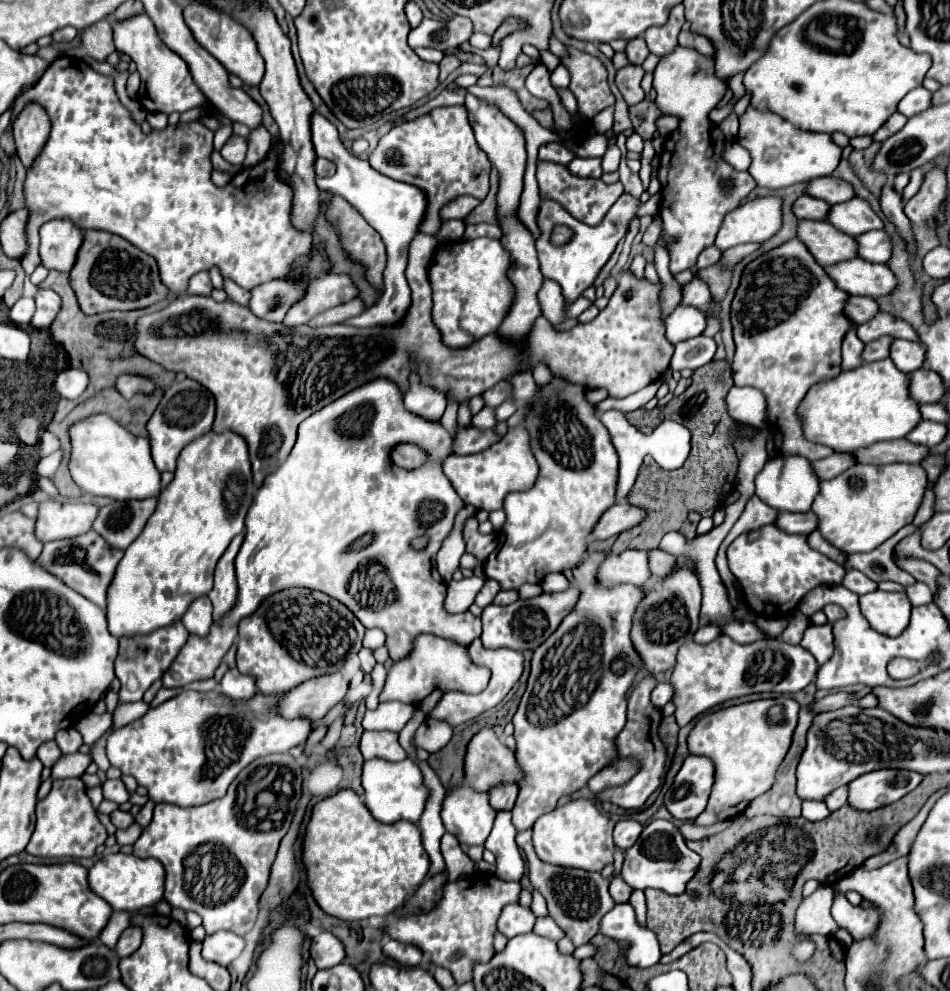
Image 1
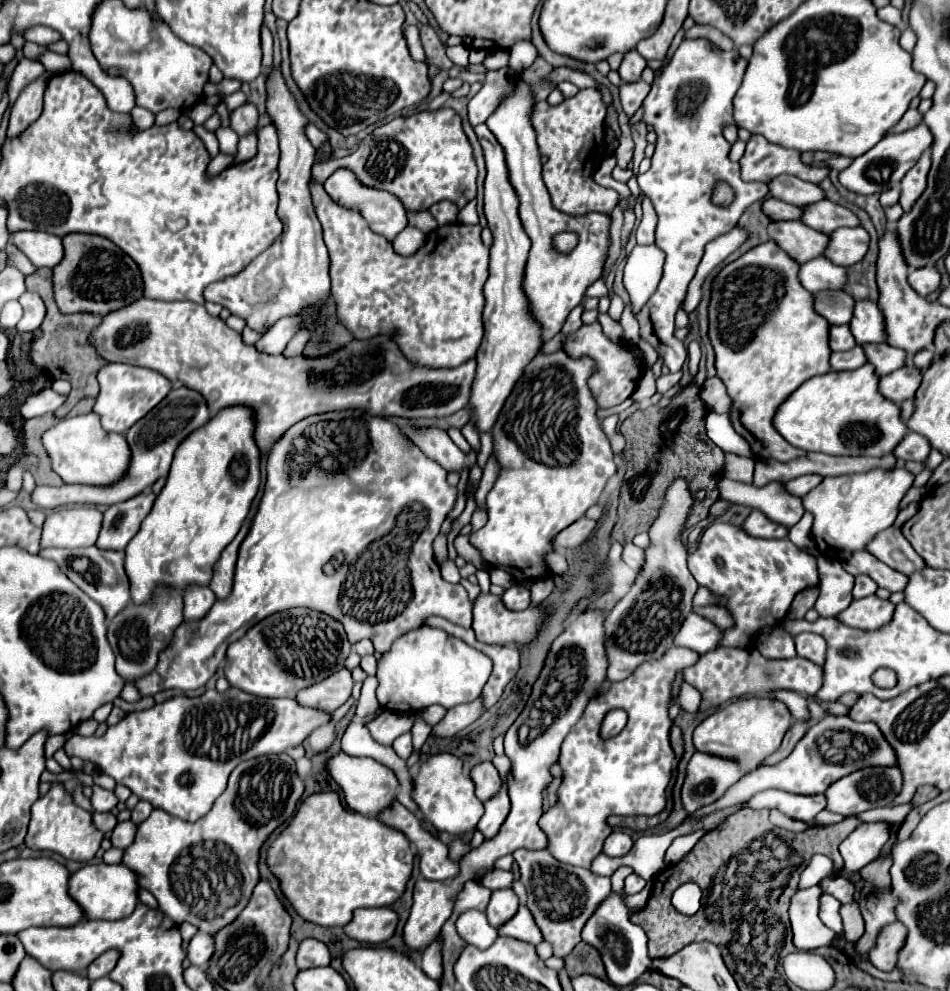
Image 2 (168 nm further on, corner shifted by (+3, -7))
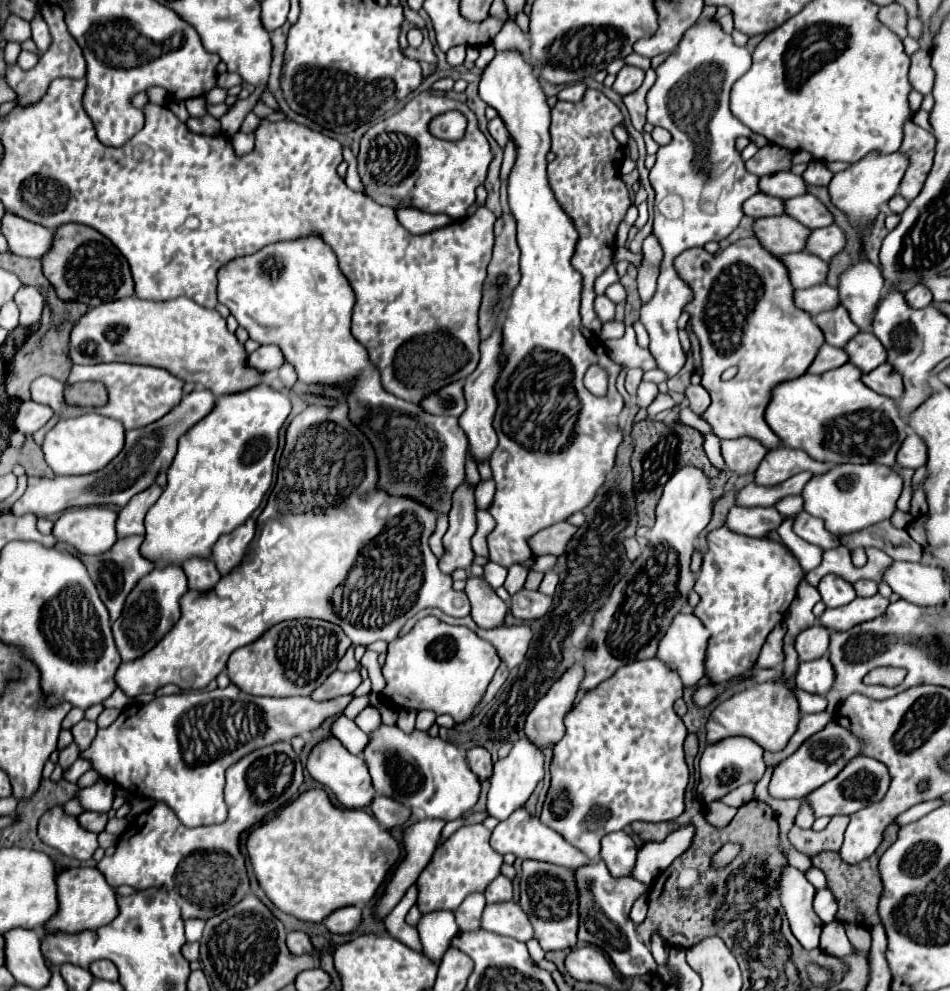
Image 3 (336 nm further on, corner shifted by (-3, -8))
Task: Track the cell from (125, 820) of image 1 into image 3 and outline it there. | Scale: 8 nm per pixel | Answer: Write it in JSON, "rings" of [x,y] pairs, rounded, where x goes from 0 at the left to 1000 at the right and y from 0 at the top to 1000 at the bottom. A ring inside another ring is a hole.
{"rings":[[[88,819],[88,821],[82,823],[82,827],[84,827],[86,836],[103,842],[114,831],[114,821],[109,821],[109,819]]]}

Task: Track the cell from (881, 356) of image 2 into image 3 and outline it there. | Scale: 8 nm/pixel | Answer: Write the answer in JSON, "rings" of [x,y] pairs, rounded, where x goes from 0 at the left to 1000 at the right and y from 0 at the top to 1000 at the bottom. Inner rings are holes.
{"rings":[[[905,335],[903,339],[899,339],[899,343],[895,343],[895,347],[891,347],[888,353],[895,355],[895,365],[909,377],[918,375],[935,363],[933,351],[918,335]]]}

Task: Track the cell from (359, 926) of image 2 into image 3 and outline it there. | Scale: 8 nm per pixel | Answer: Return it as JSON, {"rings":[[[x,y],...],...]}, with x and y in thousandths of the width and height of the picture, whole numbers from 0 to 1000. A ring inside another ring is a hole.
{"rings":[[[379,914],[358,916],[358,918],[352,920],[352,924],[347,924],[347,928],[343,928],[341,932],[343,932],[345,938],[352,940],[352,942],[368,945],[368,942],[377,940],[377,936],[379,936],[379,932],[381,932],[381,916],[379,916]]]}

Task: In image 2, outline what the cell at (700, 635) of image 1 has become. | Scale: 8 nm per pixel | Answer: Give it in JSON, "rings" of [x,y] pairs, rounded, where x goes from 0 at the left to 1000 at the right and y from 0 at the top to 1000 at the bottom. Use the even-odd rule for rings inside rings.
{"rings":[[[705,653],[695,665],[680,667],[661,685],[655,685],[651,689],[644,689],[644,693],[638,699],[627,701],[621,705],[611,730],[602,734],[602,738],[596,742],[592,754],[589,754],[589,766],[587,772],[592,774],[592,790],[587,794],[587,810],[581,812],[573,822],[568,824],[568,837],[577,843],[577,859],[589,867],[592,871],[606,873],[606,875],[621,875],[623,867],[634,859],[636,847],[644,841],[640,832],[642,822],[686,824],[699,818],[701,814],[701,794],[707,786],[707,774],[709,774],[709,756],[705,752],[705,736],[709,728],[703,724],[703,711],[707,707],[707,687],[712,683],[712,677],[718,677],[720,673],[733,669],[735,661],[720,653]],[[644,715],[657,715],[661,721],[659,734],[644,746],[632,744],[632,732],[640,717]]]}

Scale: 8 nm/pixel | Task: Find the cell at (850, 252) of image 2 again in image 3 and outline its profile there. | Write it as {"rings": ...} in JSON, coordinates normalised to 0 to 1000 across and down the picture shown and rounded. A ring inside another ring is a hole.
{"rings":[[[882,226],[855,232],[853,244],[848,246],[848,252],[857,258],[863,258],[865,262],[874,264],[882,254],[886,254],[891,248],[891,236]]]}

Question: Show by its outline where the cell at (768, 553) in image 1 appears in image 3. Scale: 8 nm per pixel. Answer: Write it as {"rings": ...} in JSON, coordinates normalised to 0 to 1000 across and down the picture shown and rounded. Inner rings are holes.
{"rings":[[[764,531],[745,539],[745,553],[741,557],[739,575],[735,577],[735,585],[731,591],[731,595],[737,599],[737,609],[733,612],[731,620],[749,640],[743,656],[743,682],[747,684],[747,688],[764,688],[771,682],[794,674],[806,642],[819,628],[823,628],[846,581],[848,577],[840,569],[838,561],[825,549],[813,543],[789,543],[771,537]]]}

